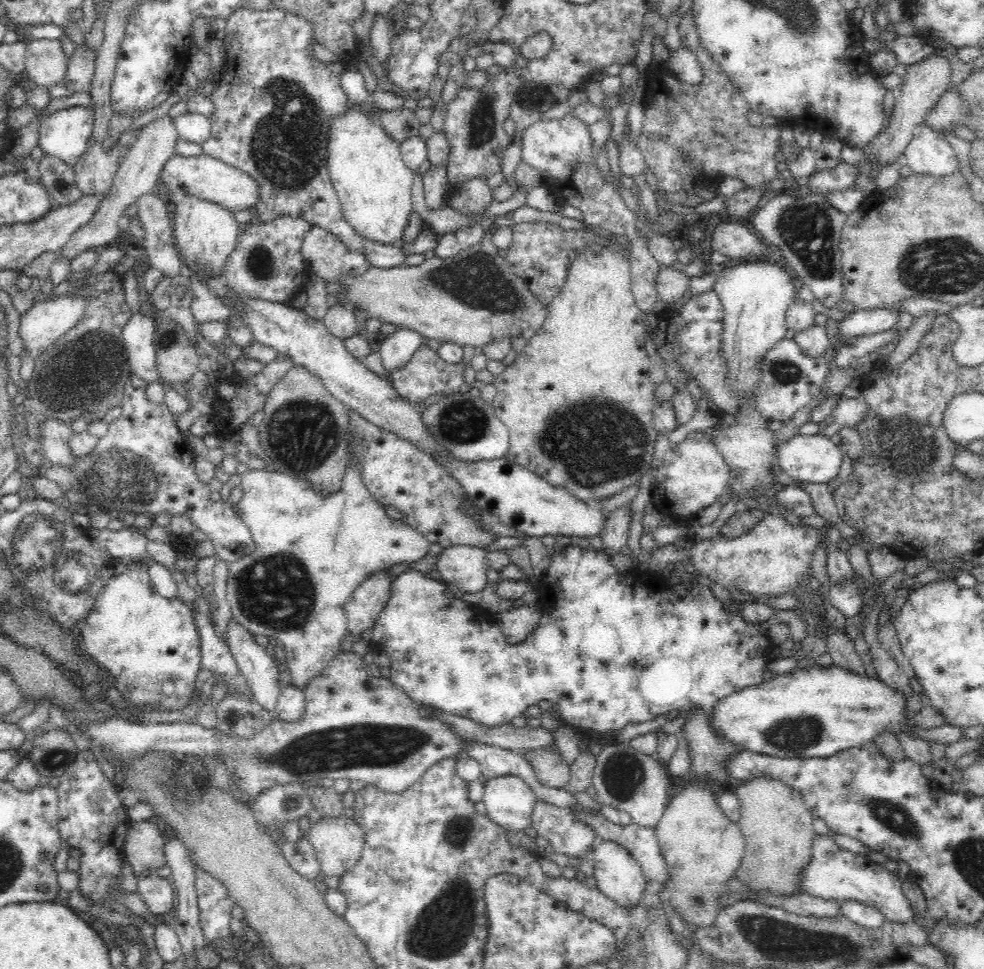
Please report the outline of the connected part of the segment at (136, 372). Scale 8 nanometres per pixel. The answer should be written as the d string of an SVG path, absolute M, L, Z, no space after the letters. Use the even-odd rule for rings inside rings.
M136 313L121 333L132 375L147 382L156 382L159 378L153 345L156 324L150 316Z

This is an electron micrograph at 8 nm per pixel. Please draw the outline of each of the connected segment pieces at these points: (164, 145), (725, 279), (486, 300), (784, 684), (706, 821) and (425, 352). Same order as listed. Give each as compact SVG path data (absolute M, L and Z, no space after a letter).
M168 115L147 124L141 130L139 138L121 156L122 160L114 175L112 186L108 194L102 198L92 220L70 237L70 240L61 248L61 254L73 259L82 250L101 249L114 243L120 232L118 220L126 214L126 209L136 205L142 195L159 191L160 170L176 154L176 140L178 140L178 133L174 128L173 120Z
M748 261L718 271L713 290L724 308L721 348L724 348L722 357L730 367L727 384L733 390L750 392L760 382L760 362L765 352L786 337L786 312L798 300L798 287L794 275L782 262Z
M491 233L484 234L484 238L483 234L481 234L481 236L482 242L476 242L476 244L463 251L462 254L458 254L450 258L440 258L434 256L429 259L424 259L423 262L417 266L400 265L392 266L390 268L378 268L374 265L370 265L361 275L346 277L340 283L339 287L332 287L330 288L330 291L346 290L346 296L339 301L342 305L344 305L344 307L348 307L352 310L353 307L358 305L358 307L362 307L364 311L368 311L372 317L380 319L382 323L394 324L397 328L410 328L416 331L420 337L424 337L424 339L428 340L435 340L441 344L444 344L444 342L452 342L462 346L462 348L464 346L476 348L476 351L480 352L484 345L490 344L490 342L496 342L496 340L500 340L500 338L511 338L511 340L513 338L522 338L527 342L530 342L530 340L532 340L532 338L540 332L542 326L544 325L547 318L547 308L540 305L538 297L534 295L534 292L528 289L526 281L512 272L512 269L506 262L506 259L498 255L497 248L494 246L491 239Z
M815 664L802 669L796 667L781 675L776 674L768 681L762 681L756 686L746 686L726 698L720 698L708 714L708 725L714 733L722 735L741 751L782 758L826 758L840 750L873 741L874 736L884 730L896 733L900 728L905 728L904 716L908 716L908 711L904 694L886 686L880 679L854 674L836 665L818 667Z
M683 778L684 781L689 781L689 785L683 786L670 800L665 807L663 816L654 827L655 836L668 869L669 879L665 891L669 892L670 904L676 913L680 914L682 919L688 923L688 927L693 930L696 927L710 927L715 924L717 916L721 912L716 908L718 898L724 895L722 884L728 878L735 876L741 863L740 860L744 857L746 842L737 822L730 821L720 809L715 792L706 787L703 788L702 785L706 784L698 779Z
M420 346L412 359L400 369L394 369L389 372L390 384L396 389L396 392L412 404L424 402L432 394L452 394L458 393L458 389L464 382L463 372L465 364L447 364L437 352L432 352L428 346Z

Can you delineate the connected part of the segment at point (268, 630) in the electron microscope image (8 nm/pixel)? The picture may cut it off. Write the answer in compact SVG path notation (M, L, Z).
M351 431L349 433L349 444L351 446L348 450L348 464L346 464L346 470L344 470L344 476L342 476L340 490L337 490L335 493L330 493L326 497L321 497L319 493L315 493L311 489L311 482L303 481L300 478L292 478L278 471L267 470L266 468L250 469L247 473L241 475L241 484L239 487L243 495L238 502L238 515L241 517L242 522L251 530L251 535L256 546L252 554L228 565L227 599L231 606L232 618L243 627L246 627L251 634L264 634L273 641L283 645L287 658L284 666L290 669L291 674L290 684L302 690L306 688L310 679L318 676L329 665L330 660L340 652L342 638L348 631L344 608L354 588L362 583L370 574L386 571L394 566L394 564L400 564L400 562L416 562L424 558L429 551L430 542L428 542L428 539L420 531L406 524L404 519L400 521L390 519L380 507L379 502L372 498L370 491L362 480L362 469L359 465L359 458L361 457L359 454L363 451L364 443L360 439L356 439L356 435Z

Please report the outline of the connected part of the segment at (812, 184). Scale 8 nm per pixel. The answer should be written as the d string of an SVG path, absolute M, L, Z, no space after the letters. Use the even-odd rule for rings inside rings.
M838 160L834 168L828 170L815 169L810 176L804 188L808 192L824 195L827 192L843 191L850 187L855 187L862 168L858 165Z

